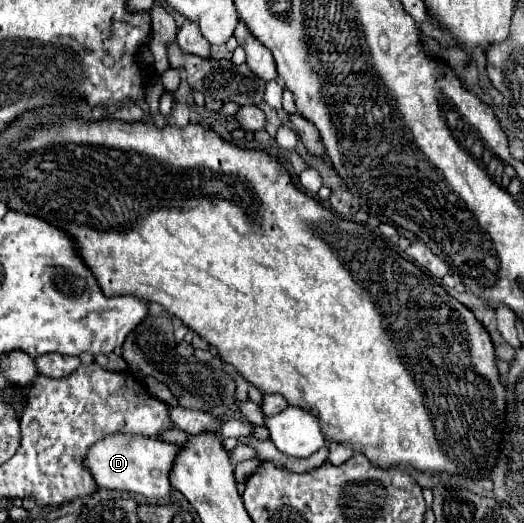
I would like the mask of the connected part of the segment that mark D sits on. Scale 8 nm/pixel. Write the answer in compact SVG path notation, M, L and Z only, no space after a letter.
M111 434L95 442L87 450L83 464L101 488L129 490L129 492L143 494L147 498L163 498L163 496L169 496L169 490L171 490L169 470L173 468L173 460L177 452L179 452L177 444L169 444L157 438Z

